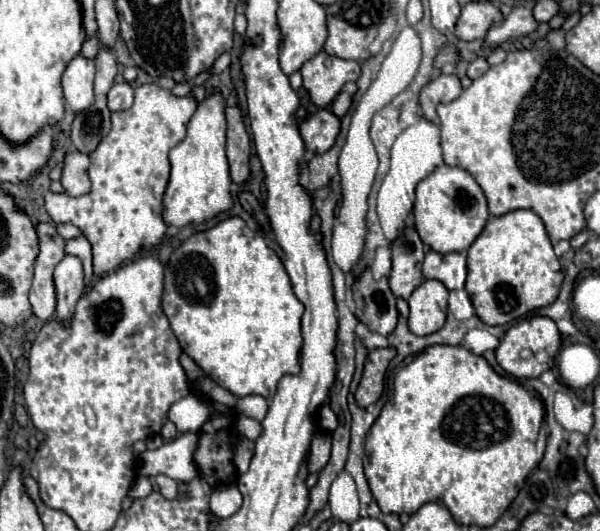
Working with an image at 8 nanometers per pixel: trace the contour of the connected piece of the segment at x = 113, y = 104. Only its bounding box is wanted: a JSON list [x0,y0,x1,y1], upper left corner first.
[108,82,134,112]

